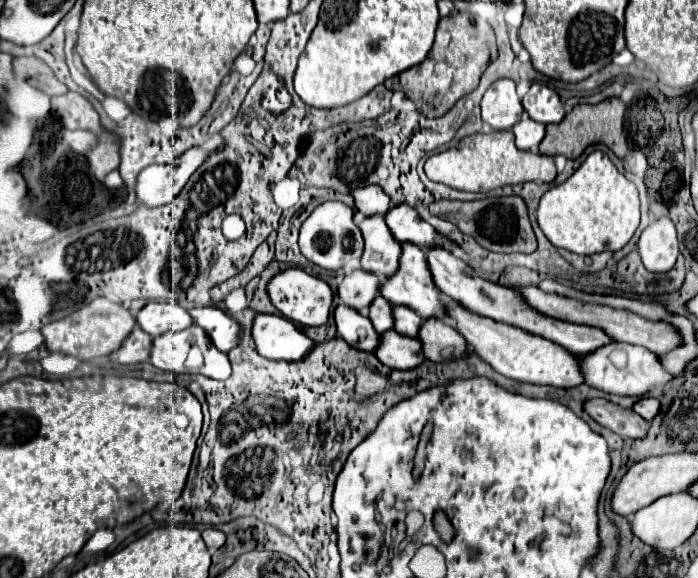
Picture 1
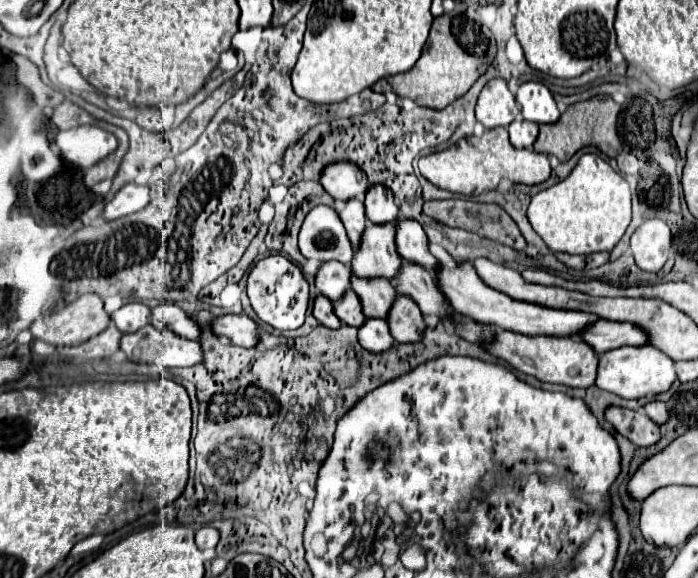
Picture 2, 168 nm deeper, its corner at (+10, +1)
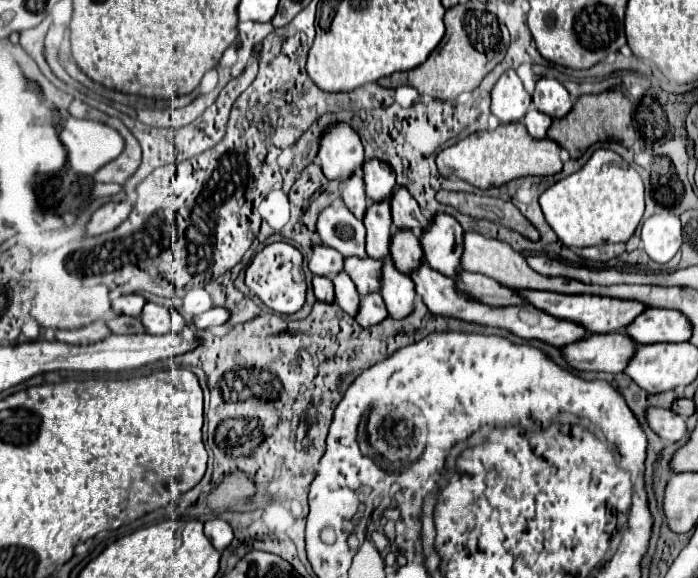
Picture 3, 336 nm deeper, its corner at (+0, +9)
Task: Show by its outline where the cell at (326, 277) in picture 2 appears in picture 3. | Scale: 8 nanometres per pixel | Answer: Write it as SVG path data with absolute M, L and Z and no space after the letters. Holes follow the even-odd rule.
M316 245L316 247L312 247L312 255L308 259L308 269L314 275L324 275L324 277L336 275L338 271L342 271L342 255L324 245Z

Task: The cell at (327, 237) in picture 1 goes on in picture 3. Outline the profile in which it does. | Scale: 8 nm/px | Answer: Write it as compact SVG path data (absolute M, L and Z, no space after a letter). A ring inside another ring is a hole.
M334 203L320 213L318 233L326 247L336 249L344 257L350 257L350 255L366 257L364 223L356 219L342 203Z

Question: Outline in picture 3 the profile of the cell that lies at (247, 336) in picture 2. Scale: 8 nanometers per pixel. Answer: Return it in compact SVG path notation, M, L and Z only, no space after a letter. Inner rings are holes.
M214 307L214 309L208 309L208 311L200 313L200 315L194 315L192 323L194 323L194 327L198 327L198 329L206 329L206 327L212 327L212 325L222 325L222 323L226 323L228 317L230 317L228 311L224 311L224 309L220 309L220 307Z

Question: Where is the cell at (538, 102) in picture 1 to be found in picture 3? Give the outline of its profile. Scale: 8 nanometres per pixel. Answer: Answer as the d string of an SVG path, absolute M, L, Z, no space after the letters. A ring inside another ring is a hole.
M542 77L536 83L536 91L532 95L534 105L538 111L550 115L550 117L564 117L572 109L572 99L562 83L556 79Z

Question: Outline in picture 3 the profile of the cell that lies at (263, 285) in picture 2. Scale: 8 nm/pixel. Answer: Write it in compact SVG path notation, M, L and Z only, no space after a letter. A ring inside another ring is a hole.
M282 241L266 245L260 253L256 253L252 263L246 267L244 283L272 311L284 315L300 311L302 305L306 303L306 279L302 273L302 253Z

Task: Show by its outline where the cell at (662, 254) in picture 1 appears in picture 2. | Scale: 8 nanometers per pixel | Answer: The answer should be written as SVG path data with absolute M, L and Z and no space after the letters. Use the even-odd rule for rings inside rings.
M648 219L632 233L630 239L630 249L636 265L648 273L658 273L664 267L670 245L670 227L662 219Z

